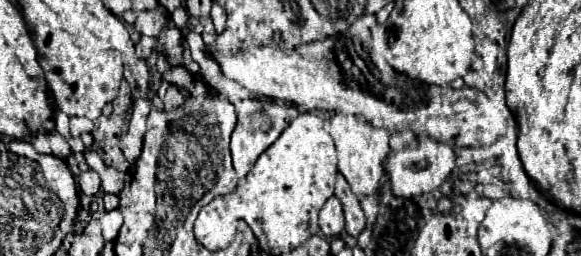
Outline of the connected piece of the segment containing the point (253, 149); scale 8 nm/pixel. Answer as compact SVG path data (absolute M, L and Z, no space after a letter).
M251 98L243 100L237 106L237 126L231 134L231 156L237 178L243 178L251 170L257 156L279 136L287 120L289 120L289 106L273 98Z

